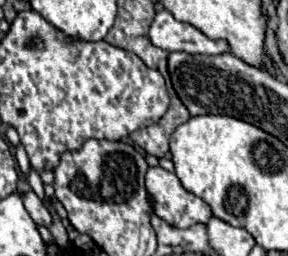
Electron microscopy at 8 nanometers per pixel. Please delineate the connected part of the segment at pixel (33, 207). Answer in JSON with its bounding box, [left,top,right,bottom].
[23,192,53,228]

